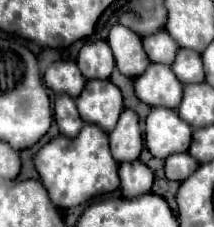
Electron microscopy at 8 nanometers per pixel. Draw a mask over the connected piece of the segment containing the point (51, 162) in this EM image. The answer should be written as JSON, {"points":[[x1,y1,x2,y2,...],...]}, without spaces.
{"points":[[85,124,77,138,57,136,47,142,35,156,35,168,49,192,51,202,59,208,73,208,97,194,107,194,119,188,119,166,109,152,107,134,95,124]]}

